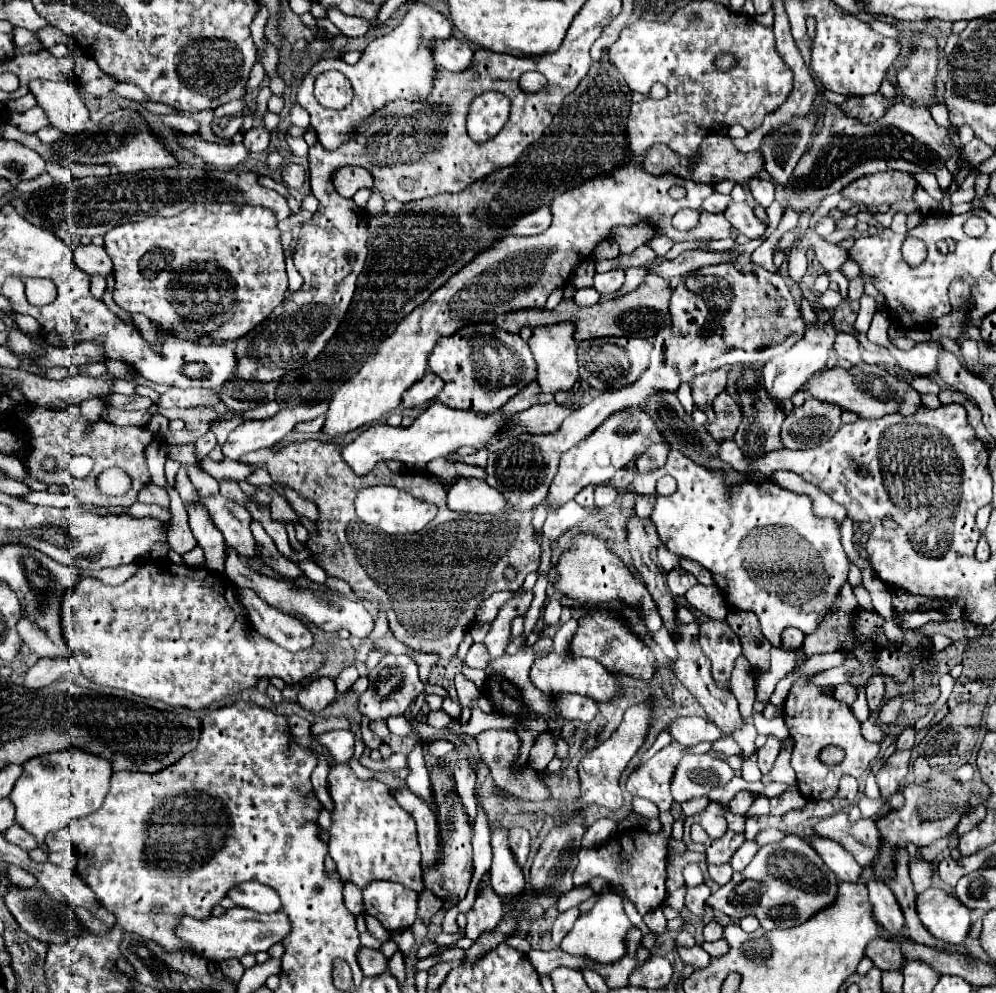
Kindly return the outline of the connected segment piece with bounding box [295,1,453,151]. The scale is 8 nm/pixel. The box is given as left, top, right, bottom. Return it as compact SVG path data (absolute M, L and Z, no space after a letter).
M419 1L411 3L403 21L391 33L373 39L363 49L363 55L355 65L347 65L341 59L331 59L333 67L339 69L353 83L353 89L355 89L353 103L341 111L325 109L313 97L313 75L321 73L321 69L325 65L325 59L319 59L323 63L315 63L313 69L303 77L303 81L295 89L297 103L301 107L305 107L311 115L311 127L315 129L319 143L327 151L335 151L335 149L339 149L339 145L343 145L343 141L347 141L347 137L351 137L351 133L355 133L355 129L361 123L365 123L379 109L383 109L383 105L397 101L397 99L425 101L427 97L431 97L433 79L435 79L435 71L437 71L435 57L431 53L431 39L443 39L443 37L451 37L451 35L453 35L453 25L445 15L441 15L439 11L435 11L433 7L429 7L425 3L419 3Z

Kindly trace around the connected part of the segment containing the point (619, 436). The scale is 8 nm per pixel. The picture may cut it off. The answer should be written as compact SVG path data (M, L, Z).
M641 407L611 415L593 435L589 435L585 441L581 441L579 445L575 445L567 453L563 453L559 471L549 489L549 505L551 503L563 505L563 503L571 501L583 487L601 485L603 481L609 481L615 473L619 473L623 469L625 463L639 459L639 455L651 443L659 443L659 441L665 441L665 439L661 437L661 433L655 429L653 421L649 419L647 413L643 413Z

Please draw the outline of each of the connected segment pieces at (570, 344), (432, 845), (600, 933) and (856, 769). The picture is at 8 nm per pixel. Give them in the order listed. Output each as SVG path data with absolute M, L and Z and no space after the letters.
M561 321L545 327L533 329L533 337L529 339L531 353L537 361L537 381L545 393L569 391L577 381L579 365L577 365L577 341L575 341L575 327L571 321Z
M407 787L397 789L395 799L417 821L419 845L421 845L421 855L423 855L421 867L431 869L431 865L439 865L439 821L435 813L431 813L431 809Z
M607 891L599 897L595 907L575 921L575 927L561 941L561 949L571 955L587 955L597 963L615 963L626 954L625 936L629 929L636 927L626 916L621 897L613 891Z
M799 675L797 681L793 681L785 699L785 725L793 739L791 767L797 773L799 791L809 799L829 799L835 795L837 783L833 769L819 761L819 751L825 745L841 747L845 751L845 773L859 779L869 769L869 763L879 755L879 743L871 743L861 735L859 721L851 707L833 697L835 687L815 685L813 677L815 675Z

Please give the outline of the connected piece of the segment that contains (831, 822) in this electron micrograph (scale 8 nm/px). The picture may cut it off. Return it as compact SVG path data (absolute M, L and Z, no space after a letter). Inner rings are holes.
M837 813L833 817L817 821L813 831L819 837L827 837L841 843L861 867L869 867L877 857L879 831L873 819L861 819L857 823L851 823L847 813Z

